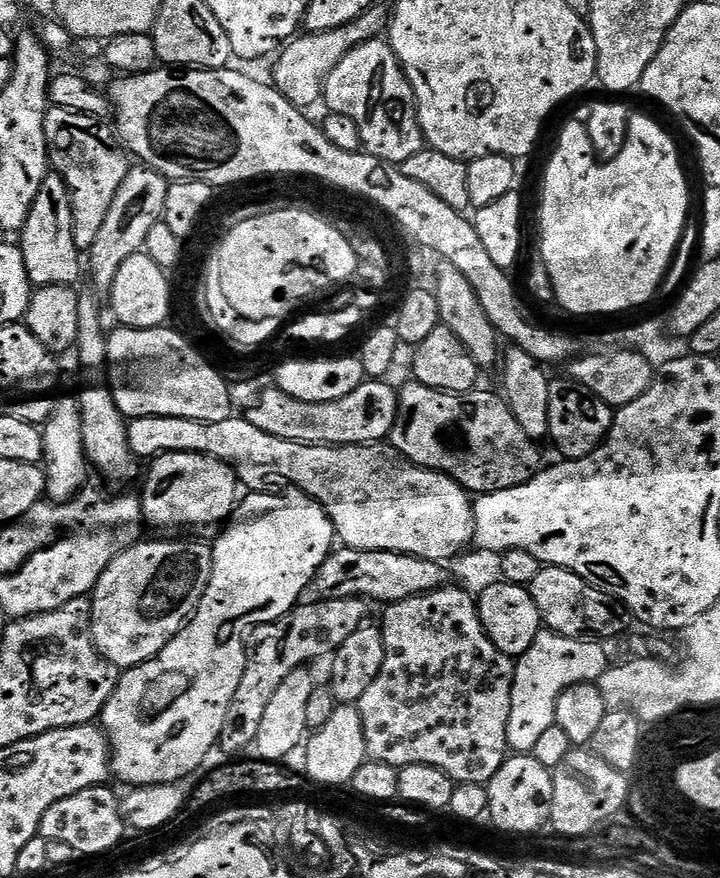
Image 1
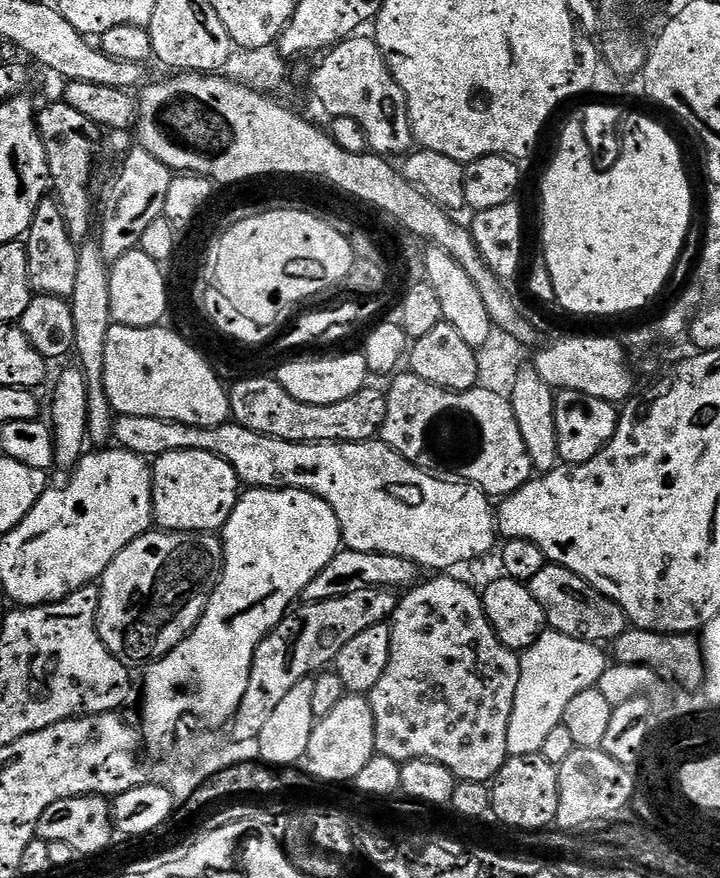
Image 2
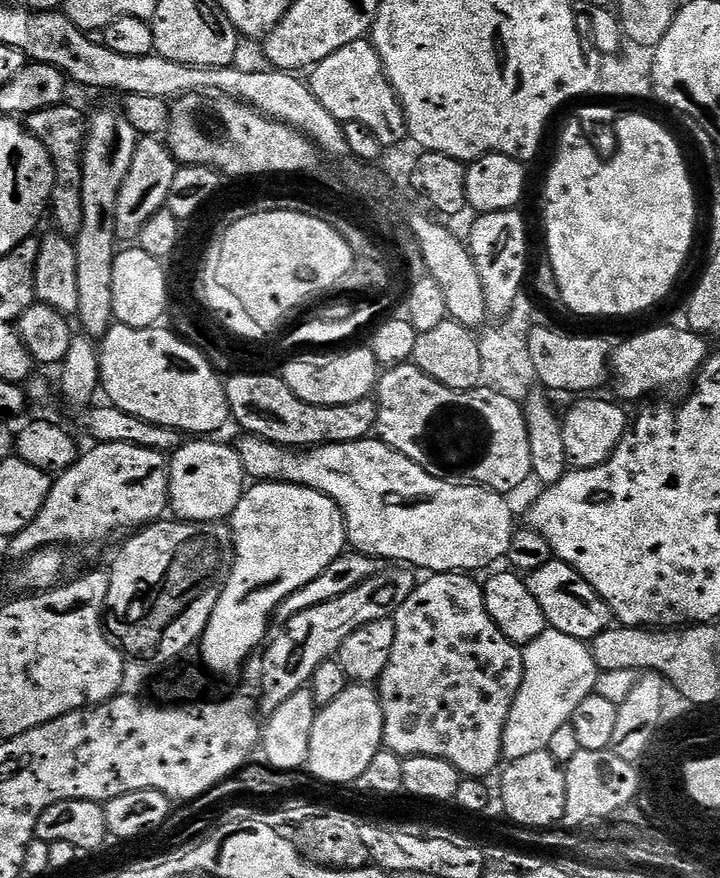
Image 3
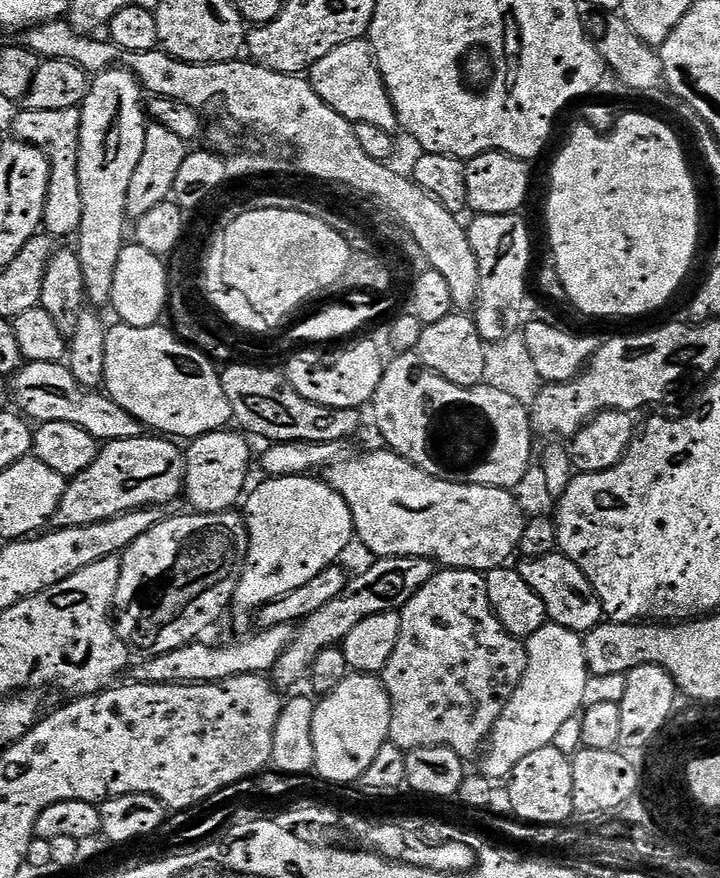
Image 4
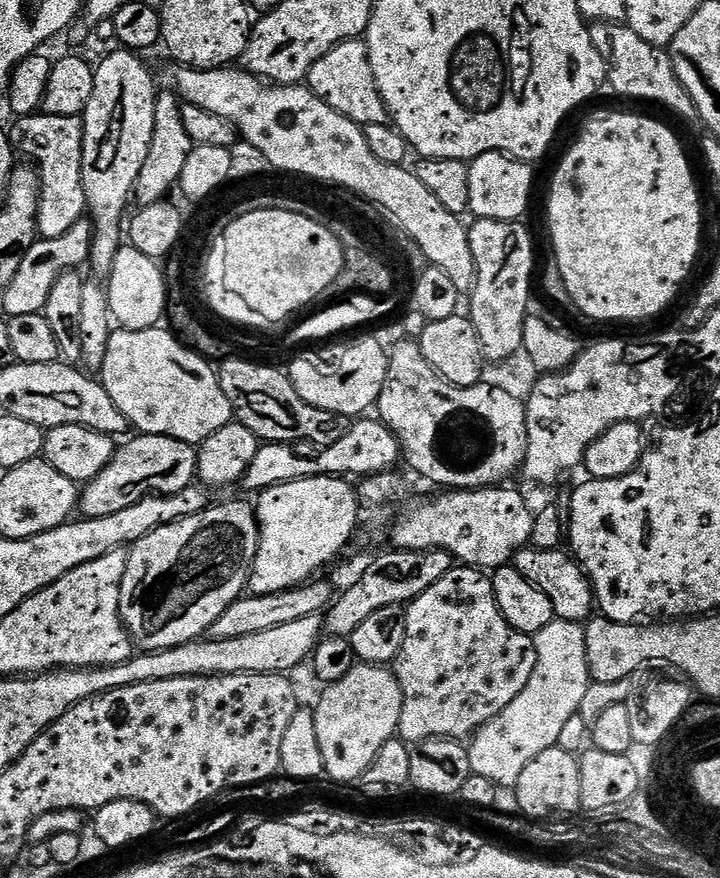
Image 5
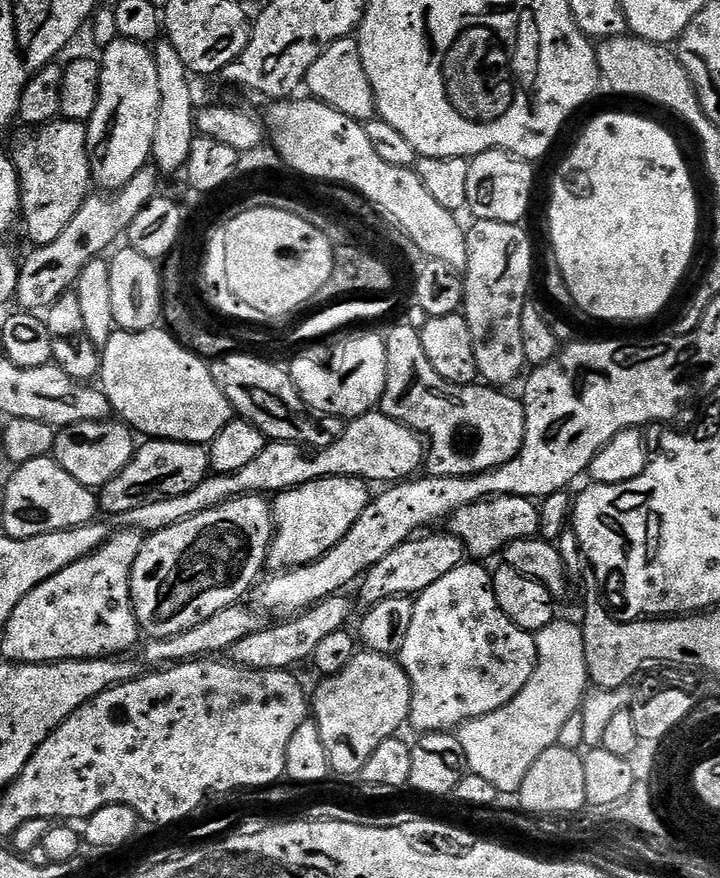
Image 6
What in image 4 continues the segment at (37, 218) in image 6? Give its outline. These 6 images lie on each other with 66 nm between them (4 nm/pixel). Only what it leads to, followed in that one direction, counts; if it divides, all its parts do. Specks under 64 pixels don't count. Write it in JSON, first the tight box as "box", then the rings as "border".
{"box":[11,110,82,238],"border":[[[20,110],[12,120],[11,135],[44,152],[50,166],[43,231],[53,238],[75,237],[82,222],[82,190],[78,186],[76,146],[80,138],[80,110]]]}

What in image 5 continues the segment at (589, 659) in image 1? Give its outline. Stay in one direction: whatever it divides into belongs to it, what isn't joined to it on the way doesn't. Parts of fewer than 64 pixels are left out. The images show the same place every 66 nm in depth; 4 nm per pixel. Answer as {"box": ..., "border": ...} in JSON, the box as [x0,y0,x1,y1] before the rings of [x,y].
{"box":[467,619,590,788],"border":[[[555,619],[534,637],[536,665],[530,682],[526,682],[522,694],[518,694],[502,714],[477,728],[467,745],[472,775],[512,788],[527,763],[538,758],[542,750],[550,750],[561,743],[560,735],[572,719],[577,719],[582,697],[590,683],[584,629],[583,623]]]}

